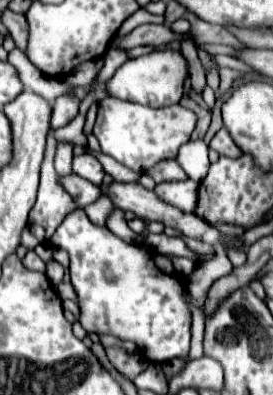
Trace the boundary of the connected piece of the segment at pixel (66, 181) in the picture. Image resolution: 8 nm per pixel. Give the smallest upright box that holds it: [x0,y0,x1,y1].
[61,175,101,209]

